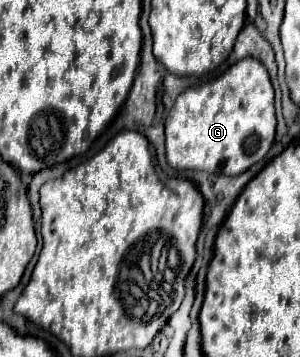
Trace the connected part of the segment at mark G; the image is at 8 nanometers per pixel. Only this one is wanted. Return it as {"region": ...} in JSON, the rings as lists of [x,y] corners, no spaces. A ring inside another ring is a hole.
{"region":[[[246,57],[232,65],[222,77],[204,83],[200,87],[186,89],[176,105],[168,113],[166,125],[166,161],[174,169],[196,169],[214,175],[240,175],[248,171],[254,163],[264,159],[268,153],[276,131],[276,115],[274,115],[274,87],[270,83],[268,71],[254,57]]]}

